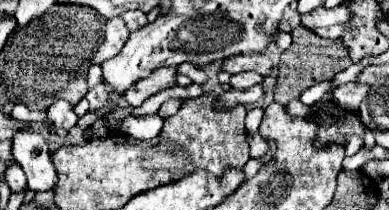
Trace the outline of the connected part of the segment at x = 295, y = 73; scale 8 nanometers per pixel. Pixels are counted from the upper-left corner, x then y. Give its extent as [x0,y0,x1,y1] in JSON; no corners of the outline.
[273,25,351,105]

